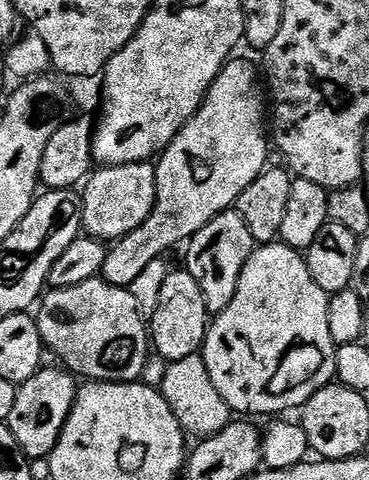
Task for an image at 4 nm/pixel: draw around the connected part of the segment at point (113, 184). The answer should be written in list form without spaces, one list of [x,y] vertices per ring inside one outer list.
[[[151,161],[96,168],[81,189],[82,232],[104,243],[120,241],[129,235],[129,231],[137,231],[137,227],[149,219],[156,199],[157,179],[155,165]]]

